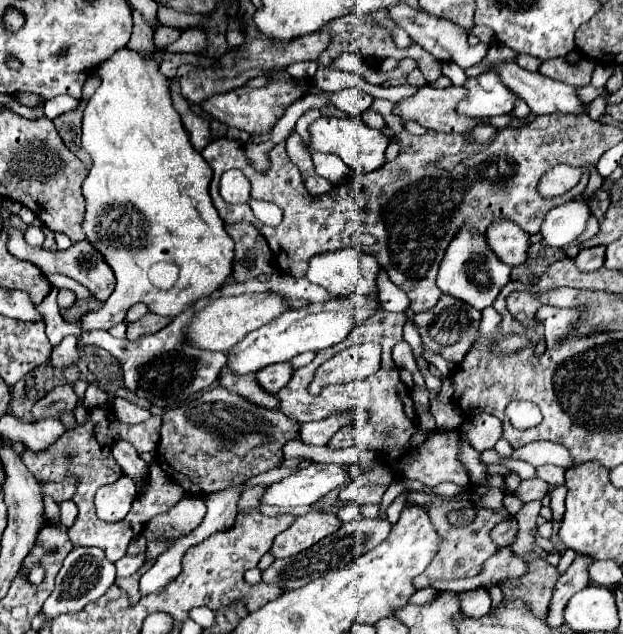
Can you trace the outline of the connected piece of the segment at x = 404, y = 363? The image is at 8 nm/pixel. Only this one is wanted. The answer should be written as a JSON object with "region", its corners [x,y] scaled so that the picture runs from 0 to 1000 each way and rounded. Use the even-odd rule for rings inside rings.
{"region":[[[644,539],[640,546],[634,546],[631,568],[634,568],[634,574],[640,580],[650,580],[650,584],[657,584],[663,590],[663,599],[666,599],[669,610],[684,612],[681,596],[676,593],[673,580],[669,580],[669,568],[663,562],[663,552],[660,552],[660,546],[653,539]]]}

